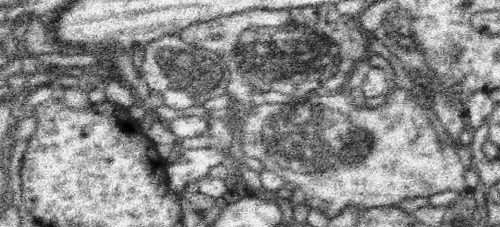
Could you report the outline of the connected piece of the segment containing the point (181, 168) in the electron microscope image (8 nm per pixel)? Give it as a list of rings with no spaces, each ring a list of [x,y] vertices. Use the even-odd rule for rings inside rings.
[[[177,149],[178,159],[165,166],[168,179],[168,194],[179,201],[178,192],[185,190],[186,185],[195,183],[199,178],[208,175],[212,167],[223,164],[224,151],[216,149],[183,150]]]

